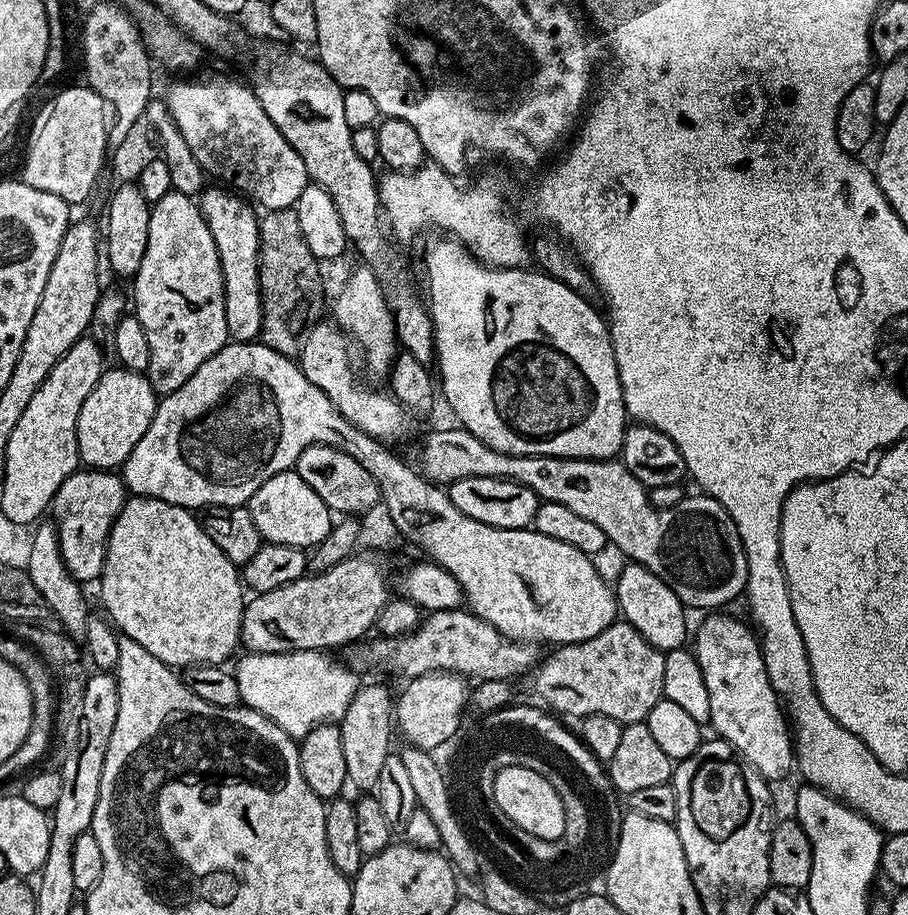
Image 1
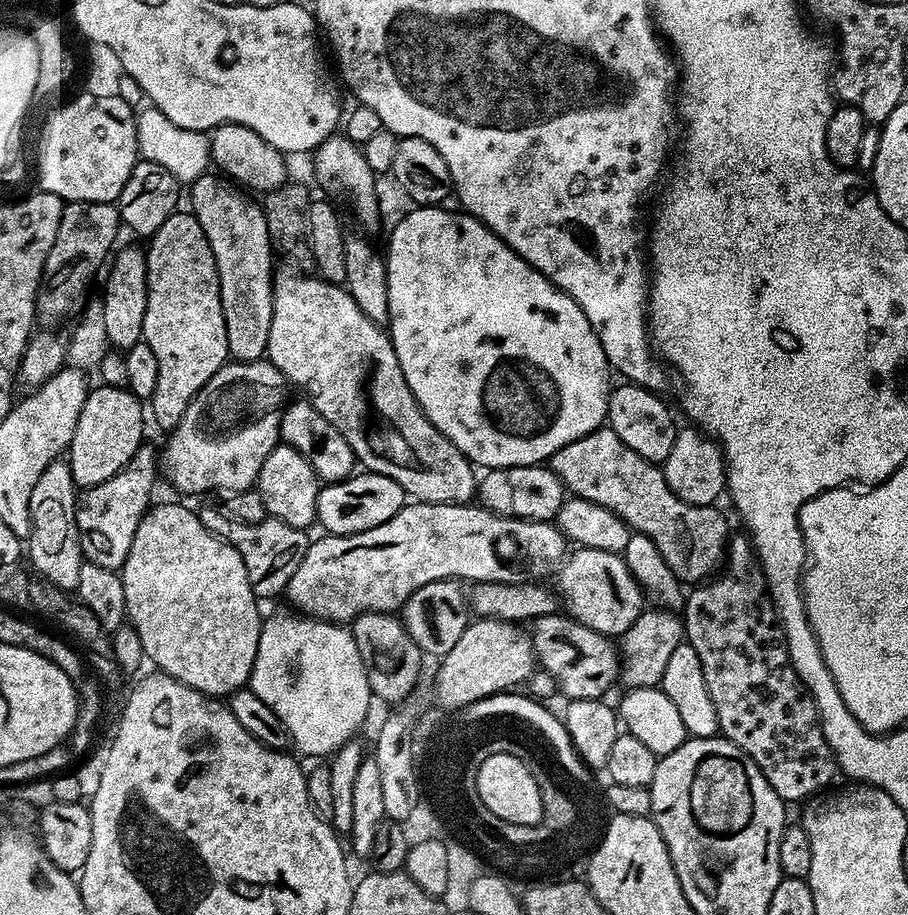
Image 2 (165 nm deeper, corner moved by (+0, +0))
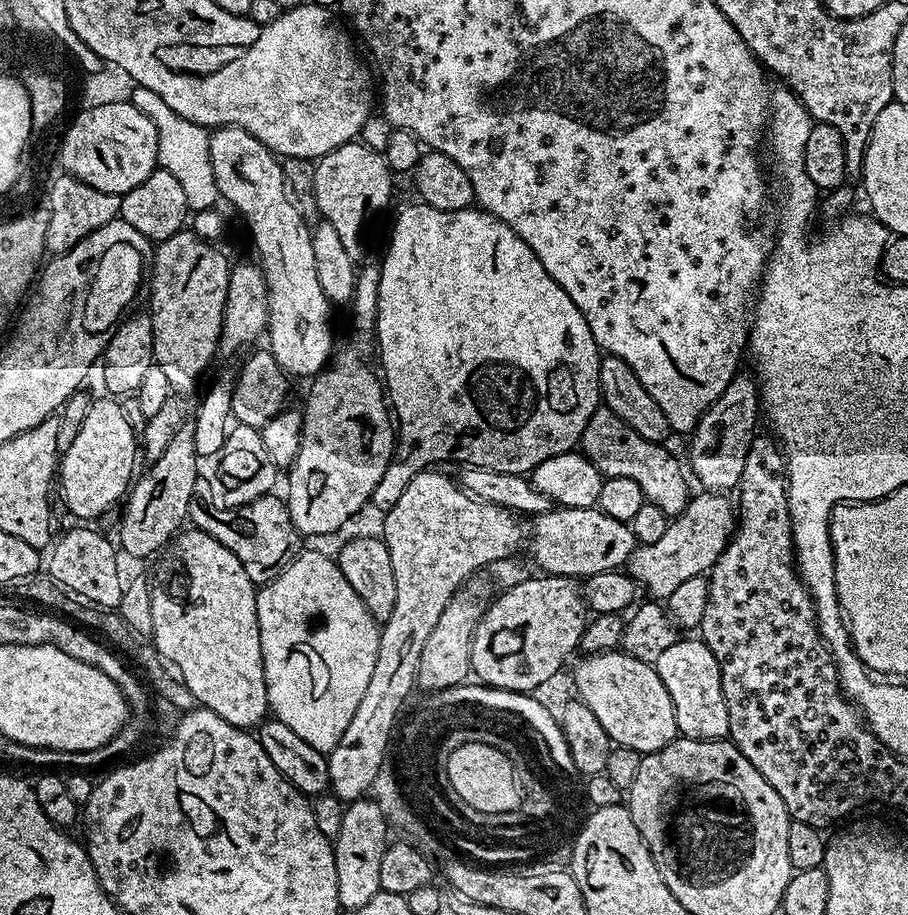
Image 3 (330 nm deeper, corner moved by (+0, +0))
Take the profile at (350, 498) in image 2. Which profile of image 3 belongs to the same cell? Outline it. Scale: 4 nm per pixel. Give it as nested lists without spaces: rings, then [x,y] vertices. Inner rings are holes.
[[[423,202],[415,203],[401,210],[392,228],[388,253],[380,264],[374,340],[378,345],[378,368],[382,373],[386,400],[398,425],[398,439],[394,444],[392,460],[386,466],[386,474],[382,474],[382,482],[374,486],[370,504],[379,510],[392,508],[394,502],[398,502],[412,476],[425,471],[429,466],[440,466],[443,460],[457,460],[460,466],[493,468],[499,472],[531,473],[533,468],[546,462],[546,458],[573,451],[579,445],[582,430],[586,430],[586,422],[590,422],[590,414],[594,414],[594,410],[602,404],[600,347],[596,344],[594,334],[590,334],[590,326],[586,318],[582,318],[578,306],[574,306],[566,290],[562,290],[562,286],[558,286],[558,282],[554,282],[551,274],[544,269],[542,262],[538,262],[534,250],[530,250],[530,246],[526,246],[526,242],[522,242],[522,238],[518,238],[516,232],[506,226],[506,222],[493,218],[483,210],[443,212]]]

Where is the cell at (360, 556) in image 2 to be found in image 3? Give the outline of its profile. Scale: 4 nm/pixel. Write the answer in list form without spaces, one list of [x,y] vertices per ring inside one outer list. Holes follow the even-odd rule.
[[[553,506],[549,512],[535,517],[532,524],[530,560],[541,573],[550,576],[587,578],[625,567],[638,545],[629,525],[602,514],[599,508],[562,508]]]

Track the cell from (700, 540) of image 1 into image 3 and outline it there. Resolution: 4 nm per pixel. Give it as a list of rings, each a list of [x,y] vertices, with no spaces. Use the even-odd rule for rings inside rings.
[[[599,407],[590,414],[590,422],[586,422],[586,430],[582,430],[579,451],[605,478],[630,478],[638,484],[647,503],[658,506],[670,518],[679,516],[683,508],[688,505],[690,491],[685,469],[664,449],[663,443],[655,444],[635,430],[630,430],[614,410]]]

